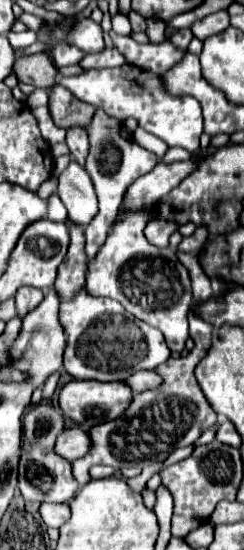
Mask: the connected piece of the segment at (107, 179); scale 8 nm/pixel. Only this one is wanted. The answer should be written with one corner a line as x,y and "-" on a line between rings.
100,109
96,111
96,117
92,119
92,125
88,127
88,135
90,135
90,155
86,161
86,171
92,177
92,183
96,187
96,195
98,195
98,203
100,203
100,211
98,215
92,219
92,223
86,227
86,253
88,259
94,259
96,253
100,251
100,247
104,245
116,217
118,217
118,209
122,203
122,197
126,193
126,189
140,177
146,175
156,163
156,155
142,149
138,143
134,143
134,139
124,139
118,131
120,121
112,121
112,117
104,117
104,113
100,113

